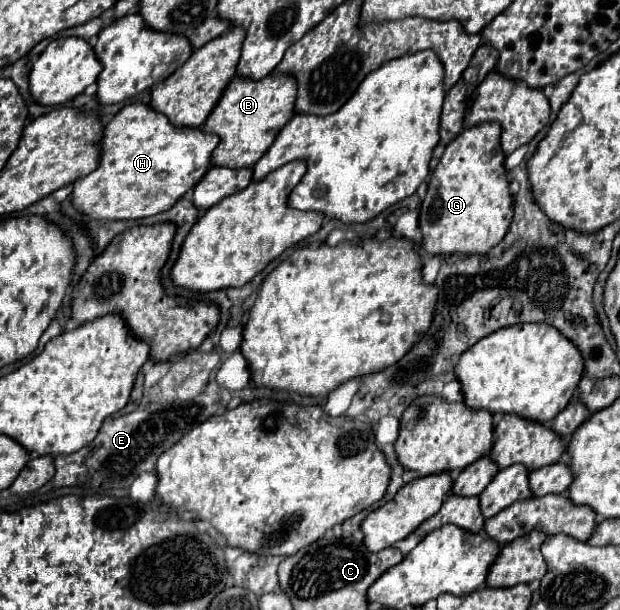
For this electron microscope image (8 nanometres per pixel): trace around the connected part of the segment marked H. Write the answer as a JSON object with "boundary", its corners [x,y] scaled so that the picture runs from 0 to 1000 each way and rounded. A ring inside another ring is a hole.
{"boundary":[[[234,169],[202,172],[166,211],[160,274],[118,300],[118,339],[156,362],[231,359],[263,349],[331,287],[350,234],[350,221],[334,221],[321,208],[279,208],[266,189],[250,185]]]}

